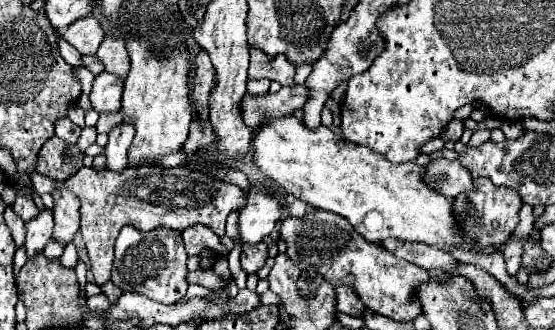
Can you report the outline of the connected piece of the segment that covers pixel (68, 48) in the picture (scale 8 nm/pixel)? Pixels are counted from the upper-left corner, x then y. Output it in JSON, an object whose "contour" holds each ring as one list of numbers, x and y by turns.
{"contour":[[57,37,57,47,59,47,59,53,63,55,63,59,69,63,69,65,81,65,81,55,77,53,77,49,71,45,71,43,67,43,63,37]]}

